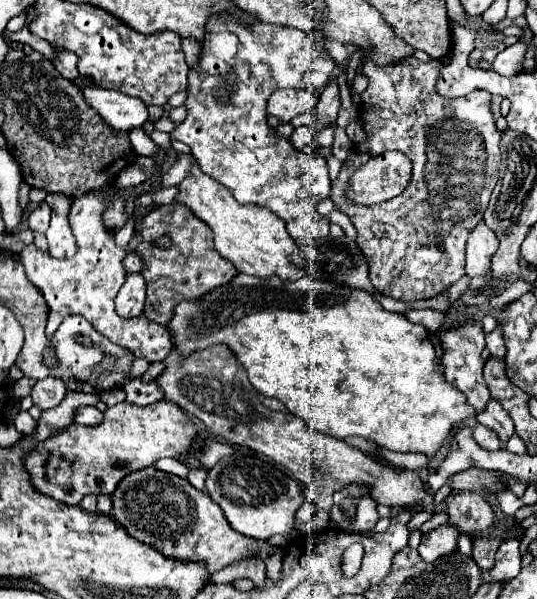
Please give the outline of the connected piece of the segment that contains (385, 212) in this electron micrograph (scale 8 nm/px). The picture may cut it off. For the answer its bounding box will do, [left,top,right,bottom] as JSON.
[329,58,501,300]

